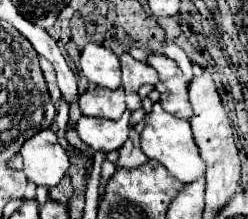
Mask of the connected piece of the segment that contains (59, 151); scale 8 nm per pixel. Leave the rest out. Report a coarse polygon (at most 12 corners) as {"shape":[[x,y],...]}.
{"shape":[[52,129],[24,141],[16,159],[28,181],[54,187],[68,171]]}

